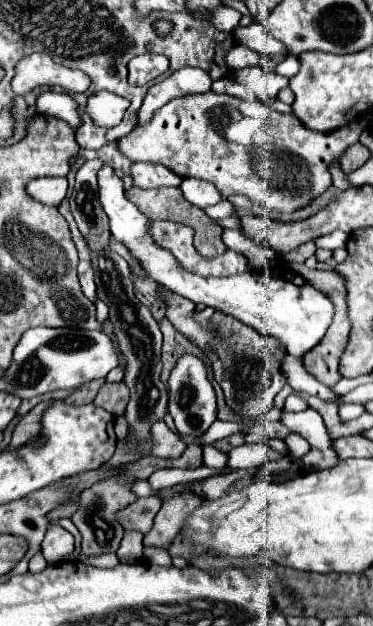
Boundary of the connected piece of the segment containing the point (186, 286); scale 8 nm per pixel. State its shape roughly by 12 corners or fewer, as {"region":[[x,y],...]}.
{"region":[[105,165],[111,233],[159,285],[215,307],[303,357],[333,301],[301,277],[201,277],[147,235]]}

